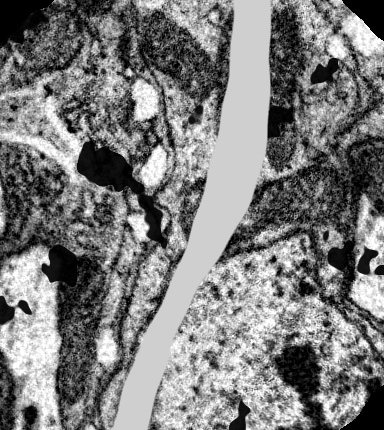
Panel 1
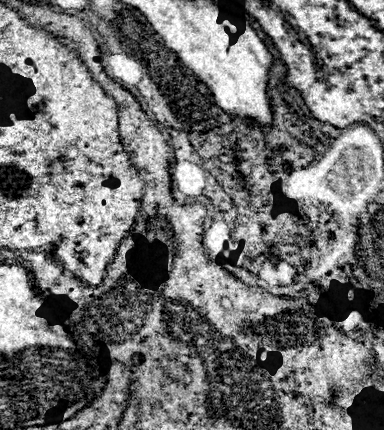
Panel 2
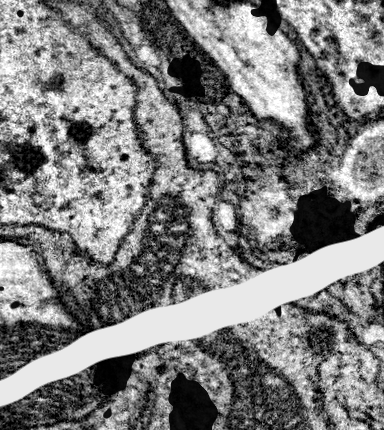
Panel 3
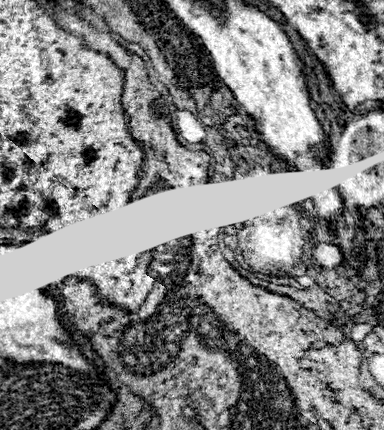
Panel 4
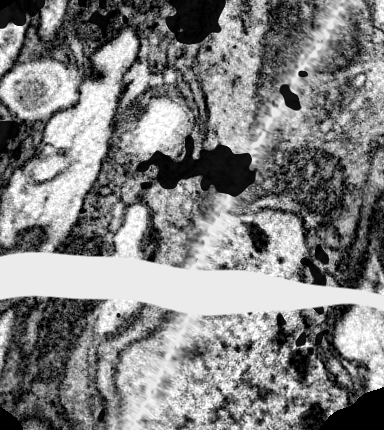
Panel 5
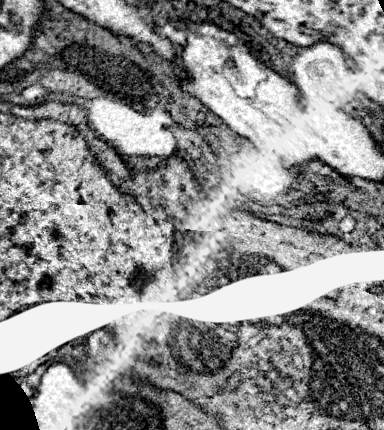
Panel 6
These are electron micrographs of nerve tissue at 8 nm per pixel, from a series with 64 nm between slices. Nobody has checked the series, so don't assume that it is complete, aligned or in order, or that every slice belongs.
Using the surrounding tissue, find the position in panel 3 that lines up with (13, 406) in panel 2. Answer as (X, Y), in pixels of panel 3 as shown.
(33, 407)

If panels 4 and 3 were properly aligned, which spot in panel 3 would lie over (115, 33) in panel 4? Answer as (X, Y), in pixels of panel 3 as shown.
(127, 47)

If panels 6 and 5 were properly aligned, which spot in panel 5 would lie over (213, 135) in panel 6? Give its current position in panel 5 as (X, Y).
(118, 173)

